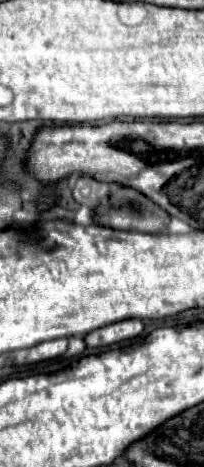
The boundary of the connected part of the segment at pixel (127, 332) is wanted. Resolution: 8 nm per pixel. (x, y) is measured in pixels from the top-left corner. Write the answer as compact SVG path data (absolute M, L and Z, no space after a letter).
M125 319L125 321L119 321L119 323L91 331L85 337L85 343L91 349L107 347L107 345L113 345L113 343L119 343L119 341L125 341L125 339L133 339L133 337L141 335L141 331L143 331L141 319Z

